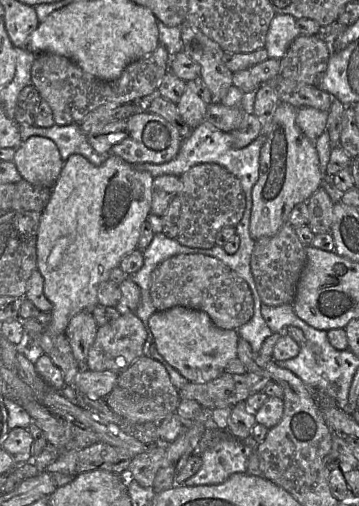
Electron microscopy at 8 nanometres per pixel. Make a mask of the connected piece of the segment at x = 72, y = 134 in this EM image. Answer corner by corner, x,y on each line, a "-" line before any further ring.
54,124
49,128
40,128
34,125
19,125
19,134
22,142
29,137
39,136
53,141
65,162
73,154
82,155
94,166
102,165
108,154
98,154
88,143
87,136
80,128
80,124
59,126

